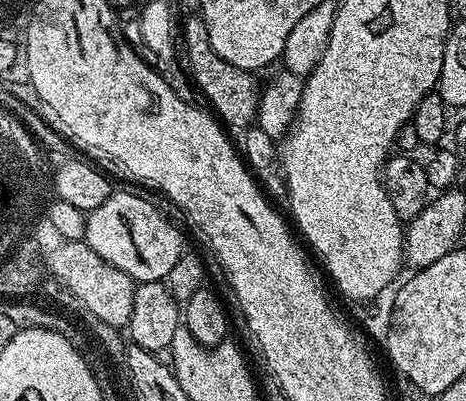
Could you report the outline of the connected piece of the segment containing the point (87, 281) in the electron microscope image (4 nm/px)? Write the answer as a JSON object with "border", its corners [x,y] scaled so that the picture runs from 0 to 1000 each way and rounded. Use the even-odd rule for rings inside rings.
{"border":[[[135,599],[118,611],[103,631],[103,671],[135,718],[223,805],[251,803],[277,813],[292,706],[266,686],[266,676],[240,666],[240,656],[215,646],[215,636],[206,636],[206,626],[197,626],[182,599]]]}

